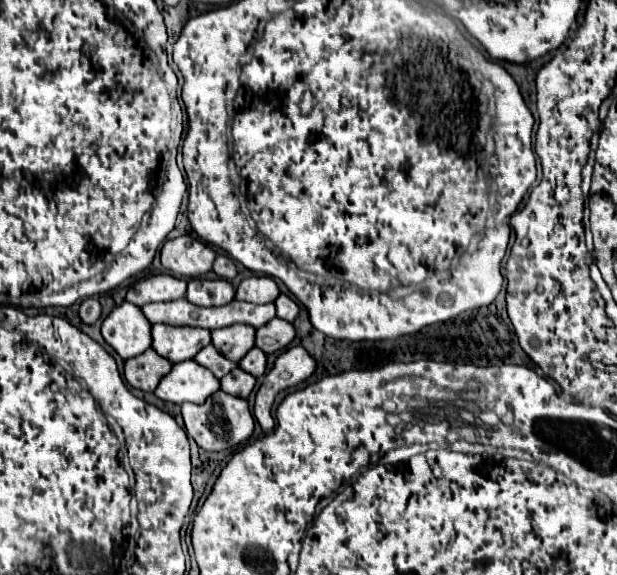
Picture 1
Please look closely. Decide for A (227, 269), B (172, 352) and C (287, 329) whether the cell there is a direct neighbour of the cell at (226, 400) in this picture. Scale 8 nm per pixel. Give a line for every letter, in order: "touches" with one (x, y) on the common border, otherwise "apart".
A: apart
B: apart
C: apart

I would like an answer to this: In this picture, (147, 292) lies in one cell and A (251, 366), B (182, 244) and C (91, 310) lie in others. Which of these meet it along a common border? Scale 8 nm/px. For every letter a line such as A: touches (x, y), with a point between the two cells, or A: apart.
A: apart
B: touches (177, 276)
C: apart

